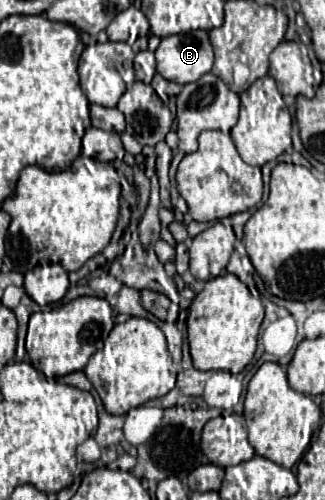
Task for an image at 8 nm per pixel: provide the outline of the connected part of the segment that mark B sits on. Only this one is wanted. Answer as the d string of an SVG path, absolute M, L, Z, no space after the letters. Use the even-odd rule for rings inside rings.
M206 30L166 36L154 54L158 72L176 84L196 82L214 64L214 50Z

